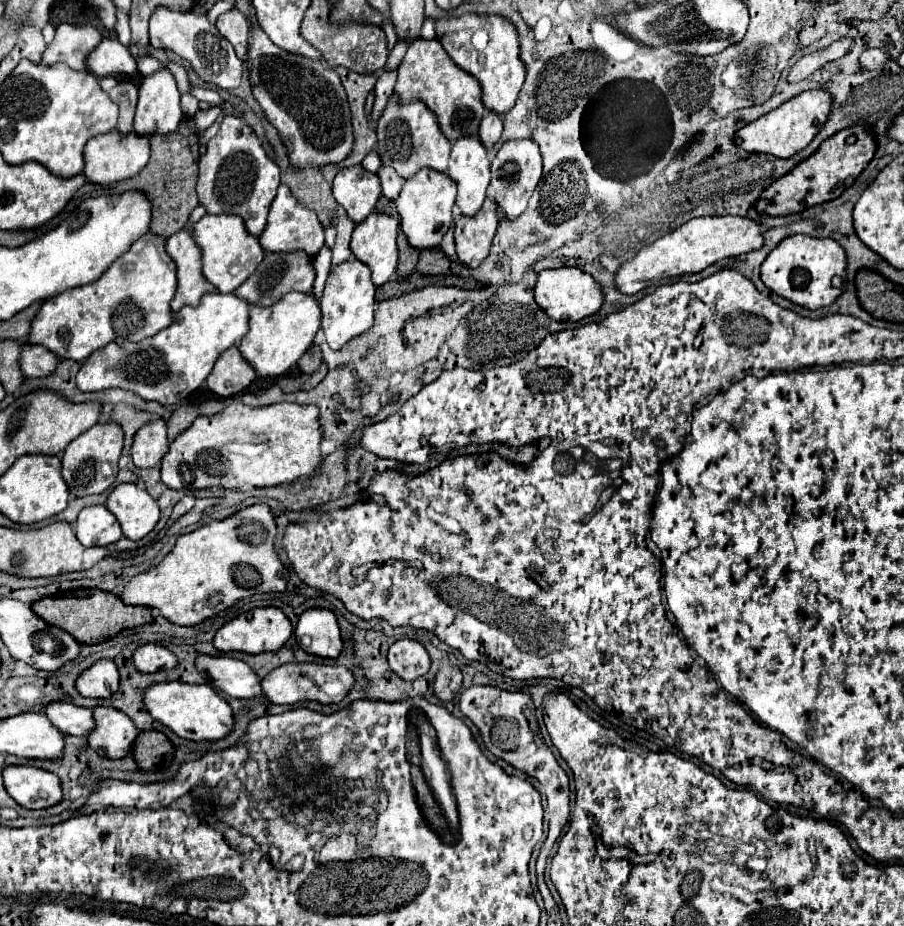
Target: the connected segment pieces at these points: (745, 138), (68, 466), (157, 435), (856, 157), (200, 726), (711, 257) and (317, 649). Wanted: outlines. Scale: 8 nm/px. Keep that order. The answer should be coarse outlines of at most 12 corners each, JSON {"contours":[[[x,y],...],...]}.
{"contours":[[[823,89],[803,91],[741,127],[743,151],[787,159],[831,111]],[[97,423],[63,451],[71,497],[103,493],[117,477],[119,423]],[[149,421],[131,443],[137,469],[157,467],[167,453],[165,421]],[[865,127],[843,129],[767,187],[759,215],[837,199],[873,159]],[[151,683],[151,717],[183,739],[217,741],[233,729],[211,685]],[[697,217],[615,271],[633,295],[763,245],[745,217]],[[329,609],[303,611],[295,637],[309,637],[307,651],[337,657],[343,647]]]}

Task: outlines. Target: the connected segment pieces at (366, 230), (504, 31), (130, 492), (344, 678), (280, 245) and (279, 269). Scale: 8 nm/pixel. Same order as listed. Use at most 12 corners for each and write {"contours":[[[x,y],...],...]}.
{"contours":[[[377,211],[353,229],[351,251],[375,285],[397,269],[399,219]],[[503,15],[435,19],[487,109],[515,105],[527,69]],[[139,483],[107,497],[123,535],[137,541],[159,521],[155,499]],[[283,663],[261,679],[267,701],[339,703],[347,667]],[[279,185],[259,237],[265,251],[323,247],[323,225]],[[265,255],[235,291],[273,305],[289,291],[311,291],[315,267],[303,255]]]}

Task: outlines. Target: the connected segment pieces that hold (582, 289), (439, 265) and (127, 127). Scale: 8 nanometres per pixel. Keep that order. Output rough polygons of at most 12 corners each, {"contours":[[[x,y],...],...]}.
{"contours":[[[577,267],[541,271],[535,303],[555,321],[599,311],[601,287]],[[423,249],[417,271],[447,275],[453,263],[441,249]],[[119,81],[109,91],[119,105],[117,131],[133,131],[137,105],[137,85]]]}

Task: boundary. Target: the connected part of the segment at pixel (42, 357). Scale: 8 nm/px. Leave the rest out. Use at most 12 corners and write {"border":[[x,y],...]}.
{"border":[[23,343],[19,367],[25,377],[45,377],[57,357],[43,345]]}

